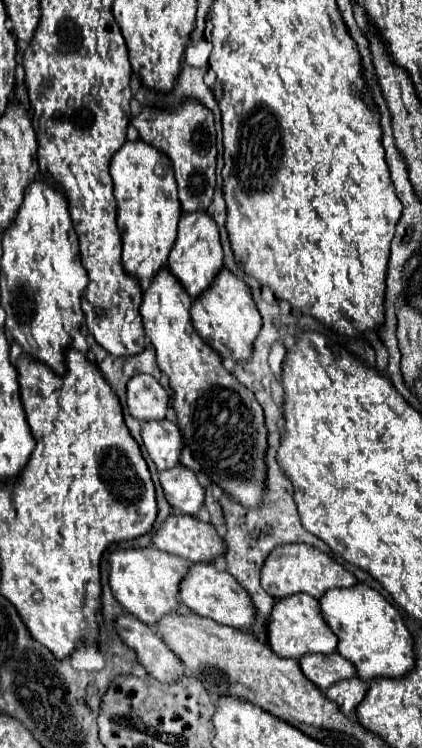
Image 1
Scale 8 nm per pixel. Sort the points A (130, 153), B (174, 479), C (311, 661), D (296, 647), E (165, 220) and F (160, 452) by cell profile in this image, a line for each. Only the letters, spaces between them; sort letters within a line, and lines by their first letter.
A E
B
C
D
F

